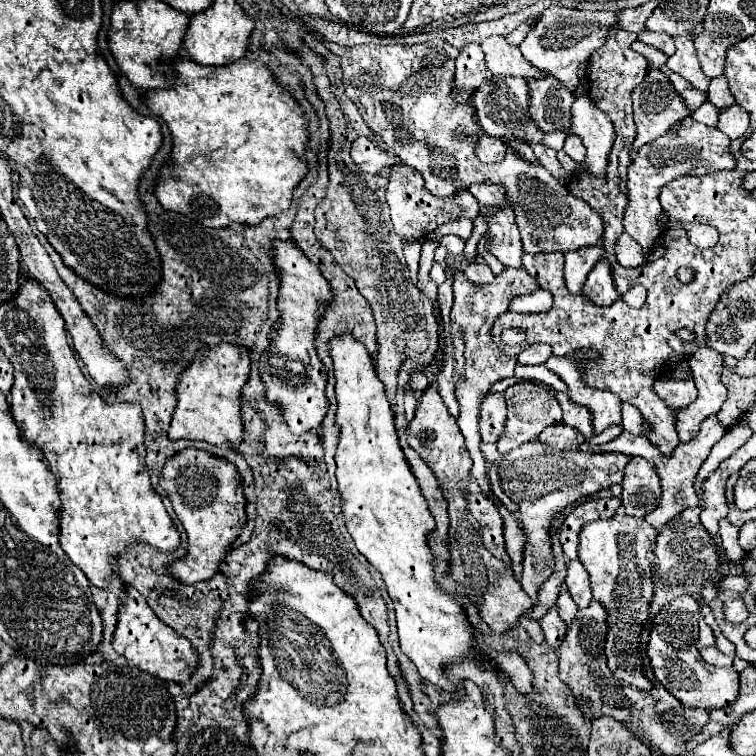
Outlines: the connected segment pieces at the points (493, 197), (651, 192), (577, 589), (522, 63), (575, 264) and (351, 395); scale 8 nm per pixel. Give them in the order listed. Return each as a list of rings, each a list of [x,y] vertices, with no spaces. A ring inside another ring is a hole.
[[[480,183],[480,185],[472,185],[470,193],[478,199],[478,203],[482,205],[502,205],[508,203],[506,199],[506,189],[498,189],[496,185],[488,185],[488,183]]]
[[[710,101],[702,103],[692,117],[684,118],[684,121],[676,123],[666,131],[664,137],[658,137],[656,141],[646,143],[638,149],[638,153],[632,157],[632,163],[628,167],[628,197],[630,203],[624,215],[624,231],[628,233],[643,248],[654,245],[660,235],[658,227],[658,215],[662,211],[658,193],[660,187],[670,183],[672,179],[678,179],[682,175],[706,175],[720,169],[732,169],[736,167],[736,159],[730,151],[730,139],[720,133],[716,127],[720,109],[712,105]],[[700,121],[700,123],[696,123]],[[704,125],[708,127],[704,127]]]
[[[578,559],[570,561],[568,575],[566,575],[566,587],[568,587],[568,591],[574,597],[578,607],[588,607],[588,603],[592,601],[590,575],[588,575],[588,571],[584,569],[584,565]]]
[[[504,37],[486,39],[480,47],[486,55],[488,69],[494,75],[514,75],[514,77],[524,77],[524,79],[546,77],[546,73],[540,71],[538,67],[530,65],[516,47],[508,45]]]
[[[600,245],[576,249],[566,253],[566,263],[564,263],[564,277],[566,277],[566,287],[572,295],[580,295],[582,285],[586,281],[586,275],[592,271],[596,261],[602,255]]]
[[[350,335],[334,337],[330,341],[330,355],[334,359],[334,375],[336,375],[336,397],[338,397],[338,419],[340,425],[340,443],[336,451],[336,477],[338,477],[338,489],[342,493],[342,513],[346,517],[346,527],[356,541],[358,551],[382,573],[388,595],[396,609],[396,621],[398,621],[398,635],[400,635],[400,647],[402,651],[412,659],[412,663],[418,667],[420,675],[428,681],[432,681],[436,687],[442,687],[450,693],[458,691],[452,681],[444,675],[446,665],[462,663],[466,659],[472,659],[478,667],[500,667],[504,671],[504,677],[522,693],[532,693],[532,669],[524,661],[520,653],[498,653],[496,649],[488,647],[476,631],[474,625],[468,623],[468,617],[462,609],[462,605],[446,593],[436,581],[434,581],[434,553],[428,545],[428,535],[436,529],[434,517],[428,511],[428,503],[420,493],[418,481],[412,475],[406,457],[400,449],[394,417],[390,411],[390,403],[386,399],[384,385],[380,383],[374,361],[368,355],[366,347],[362,343],[356,343]]]

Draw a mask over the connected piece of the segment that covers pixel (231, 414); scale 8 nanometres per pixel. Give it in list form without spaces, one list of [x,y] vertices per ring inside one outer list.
[[[230,343],[204,347],[198,351],[194,363],[180,375],[178,383],[178,405],[170,423],[170,439],[196,439],[210,445],[238,445],[244,441],[244,423],[240,415],[242,387],[250,377],[250,353],[244,347]]]

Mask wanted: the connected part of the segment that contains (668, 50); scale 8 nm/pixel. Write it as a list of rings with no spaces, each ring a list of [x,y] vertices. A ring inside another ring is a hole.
[[[642,31],[638,35],[638,41],[646,43],[646,45],[652,45],[656,49],[660,49],[666,57],[674,55],[674,43],[672,43],[672,37],[670,35],[664,35],[664,33],[652,33],[652,31]]]

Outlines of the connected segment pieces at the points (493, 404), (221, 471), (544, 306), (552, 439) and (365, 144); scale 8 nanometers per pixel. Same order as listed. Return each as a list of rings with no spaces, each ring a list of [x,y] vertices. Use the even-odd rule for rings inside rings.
[[[488,393],[480,409],[480,433],[484,443],[496,443],[504,431],[506,401],[503,393]]]
[[[184,449],[166,461],[160,487],[166,491],[176,517],[182,521],[188,533],[188,555],[184,561],[170,563],[168,573],[186,585],[212,579],[220,571],[222,561],[206,559],[220,555],[220,551],[226,555],[248,521],[246,497],[238,469],[226,459],[214,457],[208,451]],[[178,491],[184,491],[184,501]]]
[[[538,289],[530,295],[522,295],[520,299],[514,299],[510,311],[516,313],[546,313],[552,307],[550,293],[544,289]]]
[[[560,423],[560,425],[546,427],[544,433],[540,435],[540,443],[560,449],[572,449],[572,447],[580,447],[584,443],[584,437],[576,429]]]
[[[358,137],[354,143],[352,143],[352,161],[366,173],[370,175],[376,175],[380,173],[384,167],[394,167],[400,163],[398,157],[394,155],[388,155],[386,151],[378,149],[368,137]]]

